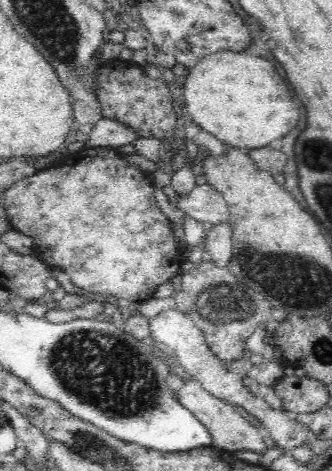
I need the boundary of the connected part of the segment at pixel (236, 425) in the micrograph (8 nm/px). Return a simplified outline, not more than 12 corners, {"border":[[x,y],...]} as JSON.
{"border":[[181,376],[179,399],[235,453],[265,454],[265,433],[231,403]]}

